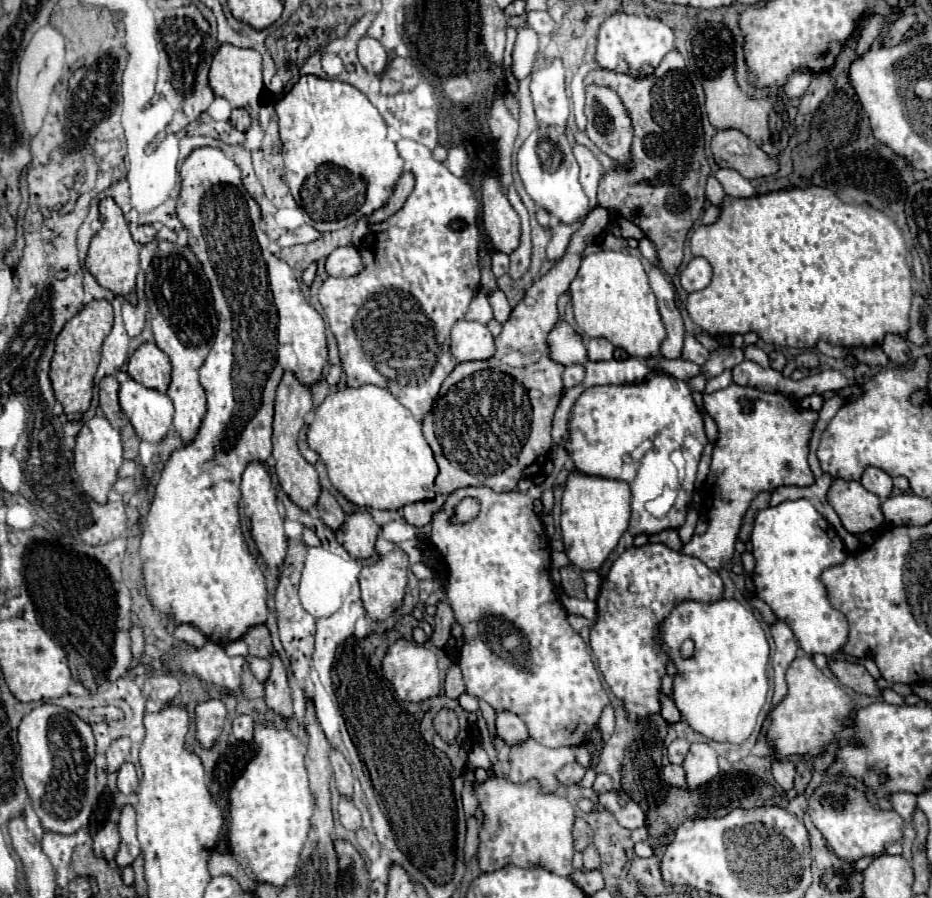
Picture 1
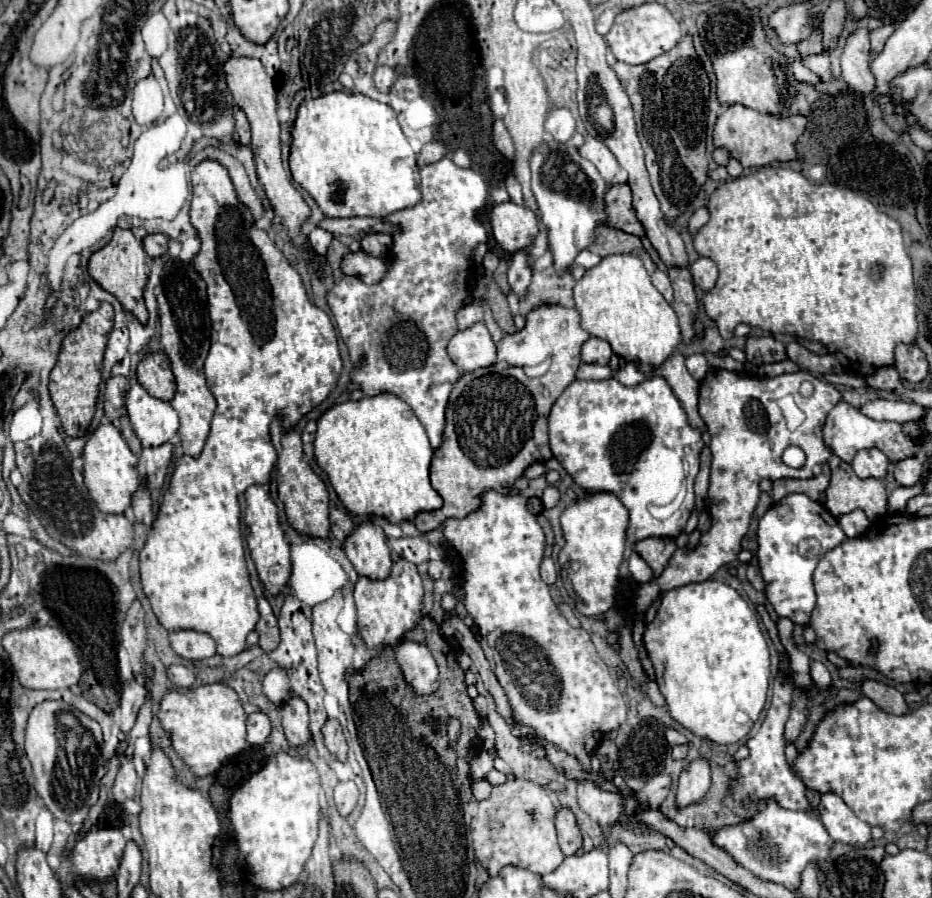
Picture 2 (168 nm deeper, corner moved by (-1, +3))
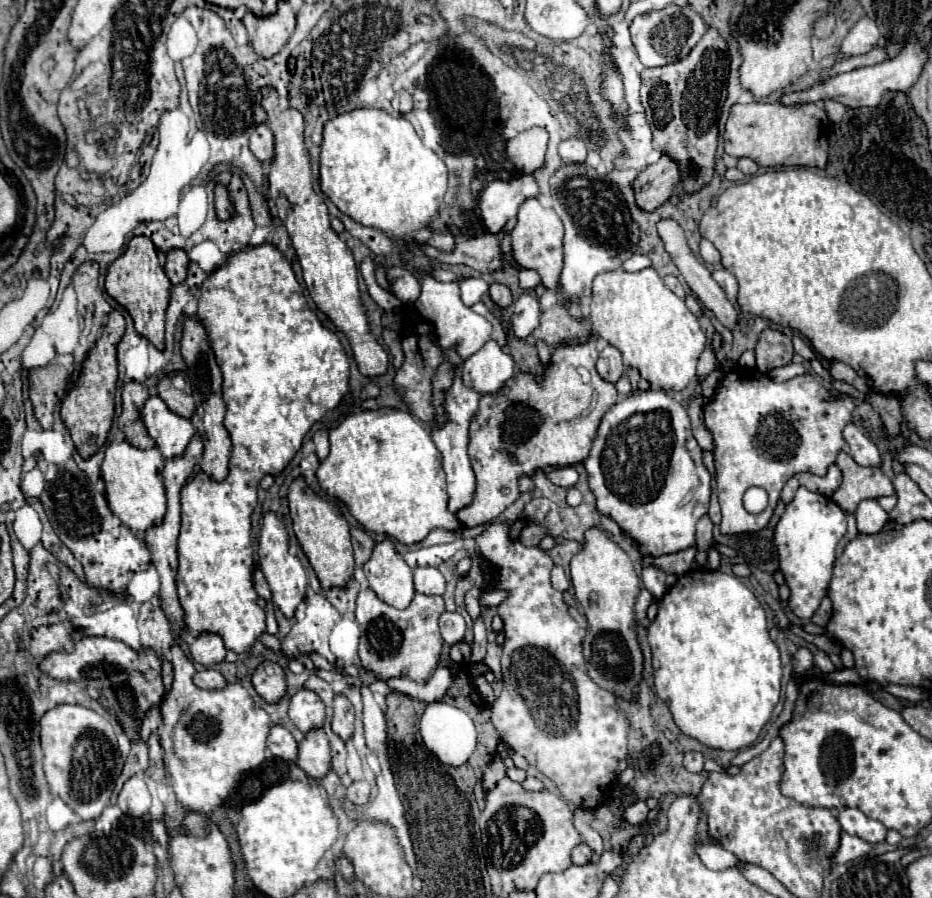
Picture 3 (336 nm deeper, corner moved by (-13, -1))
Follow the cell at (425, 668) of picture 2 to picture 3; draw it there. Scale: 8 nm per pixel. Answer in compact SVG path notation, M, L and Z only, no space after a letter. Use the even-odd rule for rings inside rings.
M366 588L356 600L356 620L360 624L360 666L374 672L378 680L406 676L414 682L428 682L440 662L442 636L438 632L438 618L444 612L442 596L416 594L406 610L396 610Z

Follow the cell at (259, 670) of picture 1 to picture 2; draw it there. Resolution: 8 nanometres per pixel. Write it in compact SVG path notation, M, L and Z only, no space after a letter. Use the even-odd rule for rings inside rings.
M280 666L272 668L266 676L264 676L264 694L278 706L282 704L282 700L288 696L290 686L286 684L286 674Z

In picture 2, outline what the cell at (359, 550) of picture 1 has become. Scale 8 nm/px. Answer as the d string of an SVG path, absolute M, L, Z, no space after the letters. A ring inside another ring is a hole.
M358 524L342 548L360 576L386 578L390 574L390 550L386 546L386 534L378 524Z

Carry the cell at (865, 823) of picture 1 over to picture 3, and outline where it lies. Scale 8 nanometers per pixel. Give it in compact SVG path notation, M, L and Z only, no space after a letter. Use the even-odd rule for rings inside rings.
M844 808L838 812L838 822L842 824L842 830L848 834L854 834L870 844L878 844L884 842L886 838L886 826L878 820L872 820L868 816L864 816L860 810L856 808Z

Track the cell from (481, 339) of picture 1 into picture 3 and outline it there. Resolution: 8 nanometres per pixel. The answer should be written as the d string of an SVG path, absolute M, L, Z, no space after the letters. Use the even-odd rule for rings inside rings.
M488 340L474 356L464 360L462 366L462 382L468 386L470 378L470 388L482 396L496 394L512 376L512 356L504 354L494 340Z

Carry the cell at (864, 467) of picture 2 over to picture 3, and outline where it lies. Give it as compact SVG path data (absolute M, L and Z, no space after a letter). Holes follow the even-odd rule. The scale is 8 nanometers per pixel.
M848 424L842 434L848 444L848 454L858 464L862 464L862 466L880 466L882 464L880 450L854 424Z

